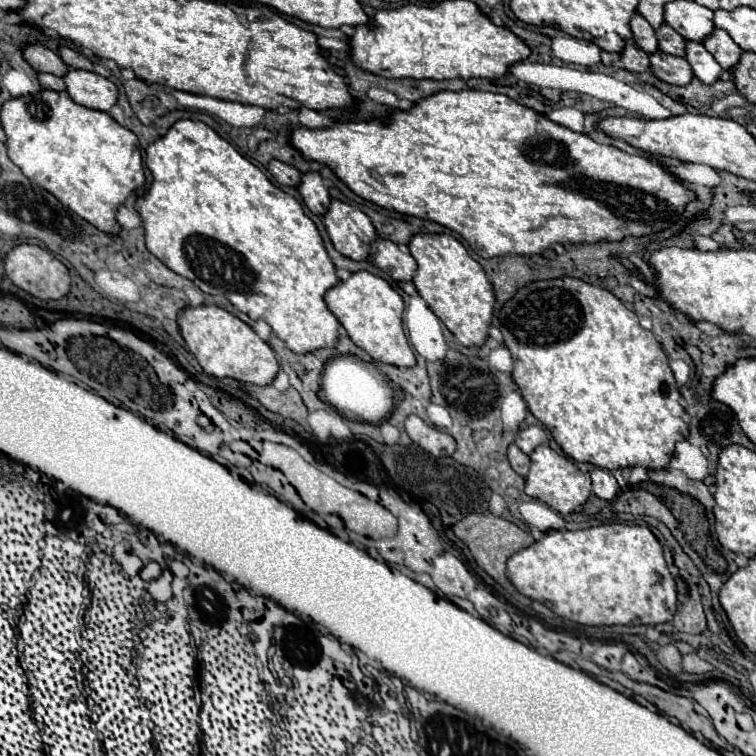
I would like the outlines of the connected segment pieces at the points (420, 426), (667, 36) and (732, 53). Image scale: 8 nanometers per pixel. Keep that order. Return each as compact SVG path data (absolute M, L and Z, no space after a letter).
M410 415L406 419L406 433L424 451L428 451L436 457L452 455L454 449L456 449L456 441L454 441L452 435L448 435L446 431L442 431L438 427L432 427L432 425L424 423L418 415Z
M662 25L656 31L656 37L658 37L662 53L670 53L670 55L676 55L676 57L686 57L686 39L680 33L676 33L670 25Z
M716 29L710 37L706 37L704 41L704 47L714 55L714 59L722 65L722 69L726 69L726 71L732 71L736 65L738 65L738 61L740 61L740 57L742 57L742 49L732 41L732 37L726 33L726 31L722 31L722 29Z

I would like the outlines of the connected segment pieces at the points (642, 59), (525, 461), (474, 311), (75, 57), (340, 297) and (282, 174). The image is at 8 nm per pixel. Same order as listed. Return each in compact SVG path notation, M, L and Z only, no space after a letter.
M632 39L626 43L626 51L622 53L622 63L628 71L634 73L642 73L650 69L650 55L646 51L642 51Z
M514 443L508 447L508 461L510 461L512 469L514 469L518 475L522 475L522 477L528 475L528 469L530 469L530 457L528 457L526 453L522 453Z
M414 235L408 245L418 263L414 285L428 307L442 319L448 331L466 347L482 345L488 337L494 311L494 291L484 269L474 261L464 245L452 235Z
M60 47L58 55L64 59L64 63L68 63L72 69L86 69L86 71L94 71L94 65L90 59L86 59L82 53L76 53L68 47Z
M368 271L352 273L350 279L340 281L326 293L326 305L338 317L342 327L348 331L348 337L364 349L374 361L388 363L396 367L414 367L416 357L408 345L402 327L404 301L398 291L382 277L376 277Z
M270 161L268 165L268 171L274 175L274 179L280 183L280 185L288 185L288 187L298 187L300 185L300 177L302 173L282 161Z

